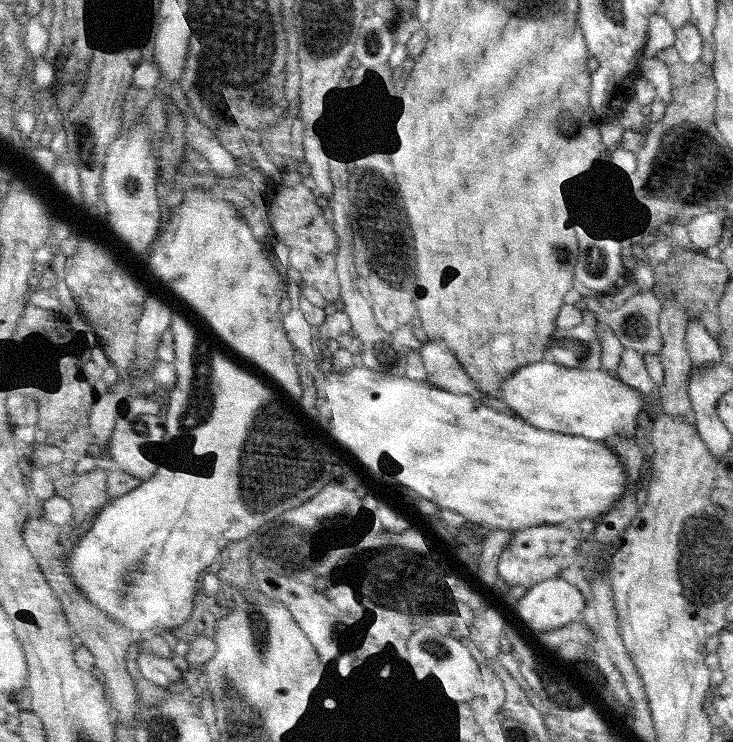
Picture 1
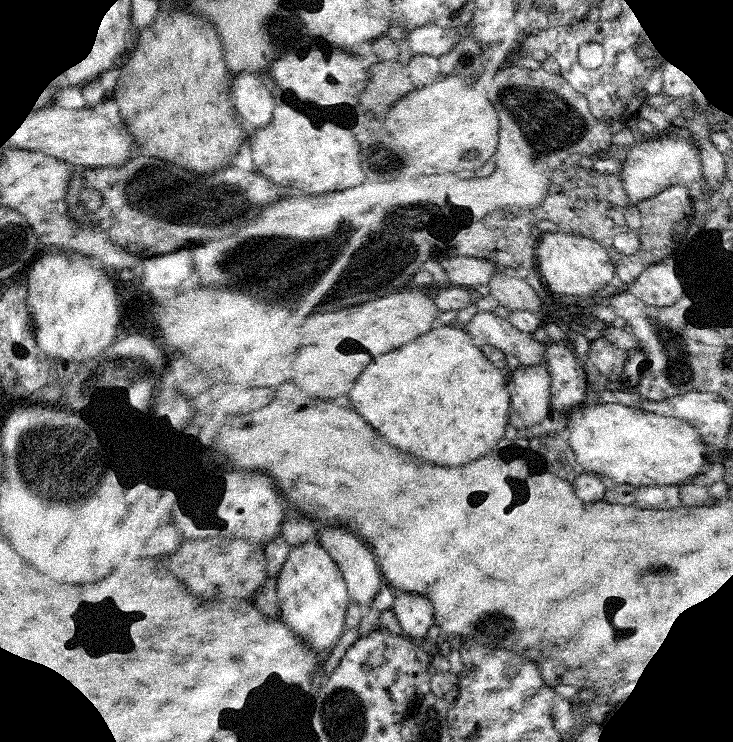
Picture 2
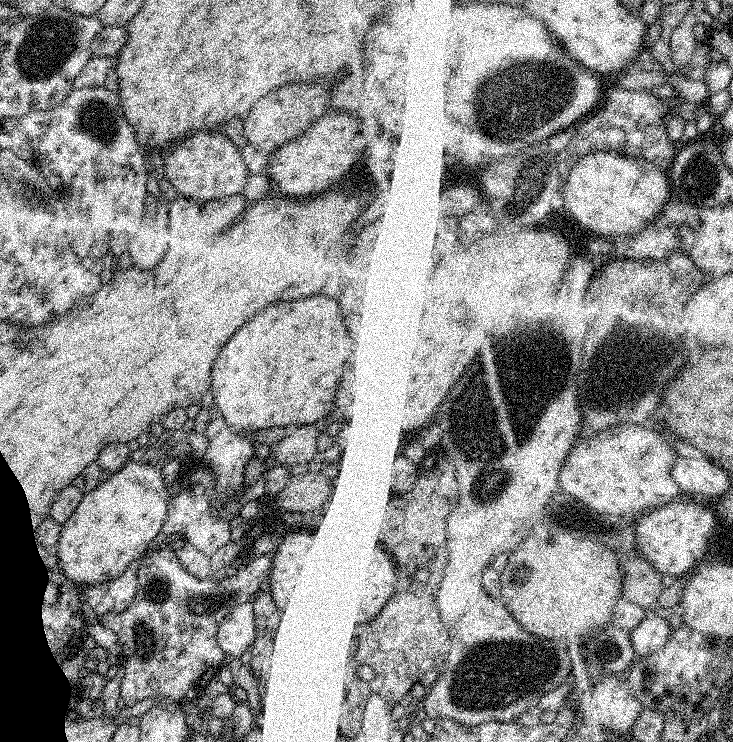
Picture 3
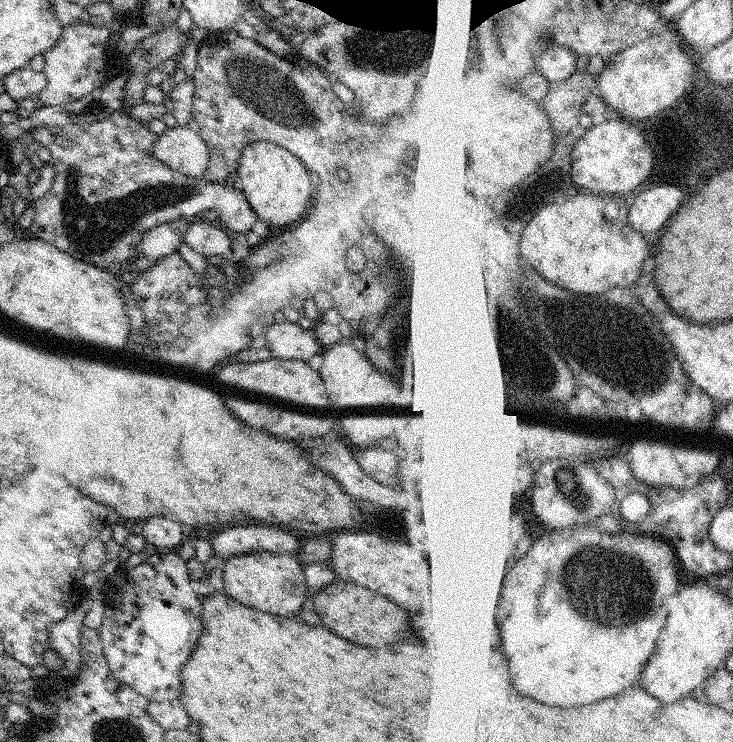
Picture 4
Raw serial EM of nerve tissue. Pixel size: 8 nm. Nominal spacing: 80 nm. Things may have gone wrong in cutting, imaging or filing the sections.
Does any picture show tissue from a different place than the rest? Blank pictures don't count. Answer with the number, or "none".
1

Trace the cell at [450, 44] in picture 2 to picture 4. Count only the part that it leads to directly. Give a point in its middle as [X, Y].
[557, 64]

